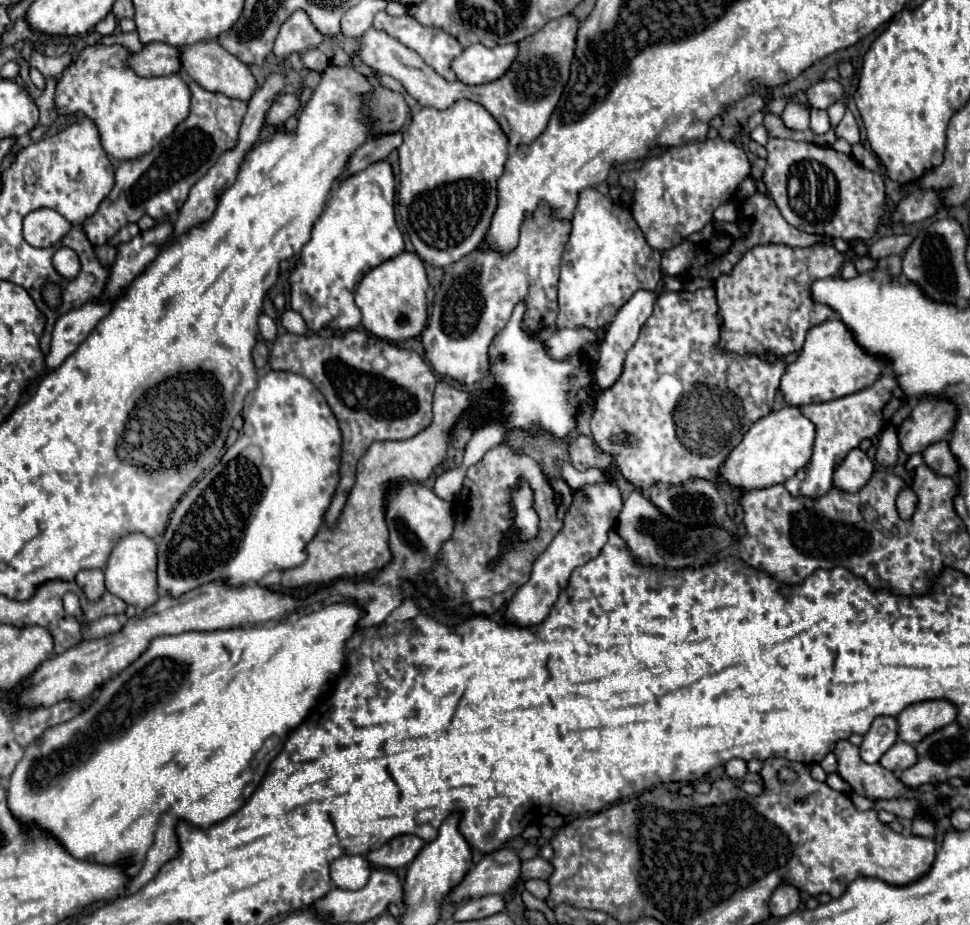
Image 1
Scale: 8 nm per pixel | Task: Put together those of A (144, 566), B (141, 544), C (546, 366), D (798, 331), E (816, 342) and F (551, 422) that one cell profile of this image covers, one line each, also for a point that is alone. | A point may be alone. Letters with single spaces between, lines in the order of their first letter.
A B
C F
D
E

